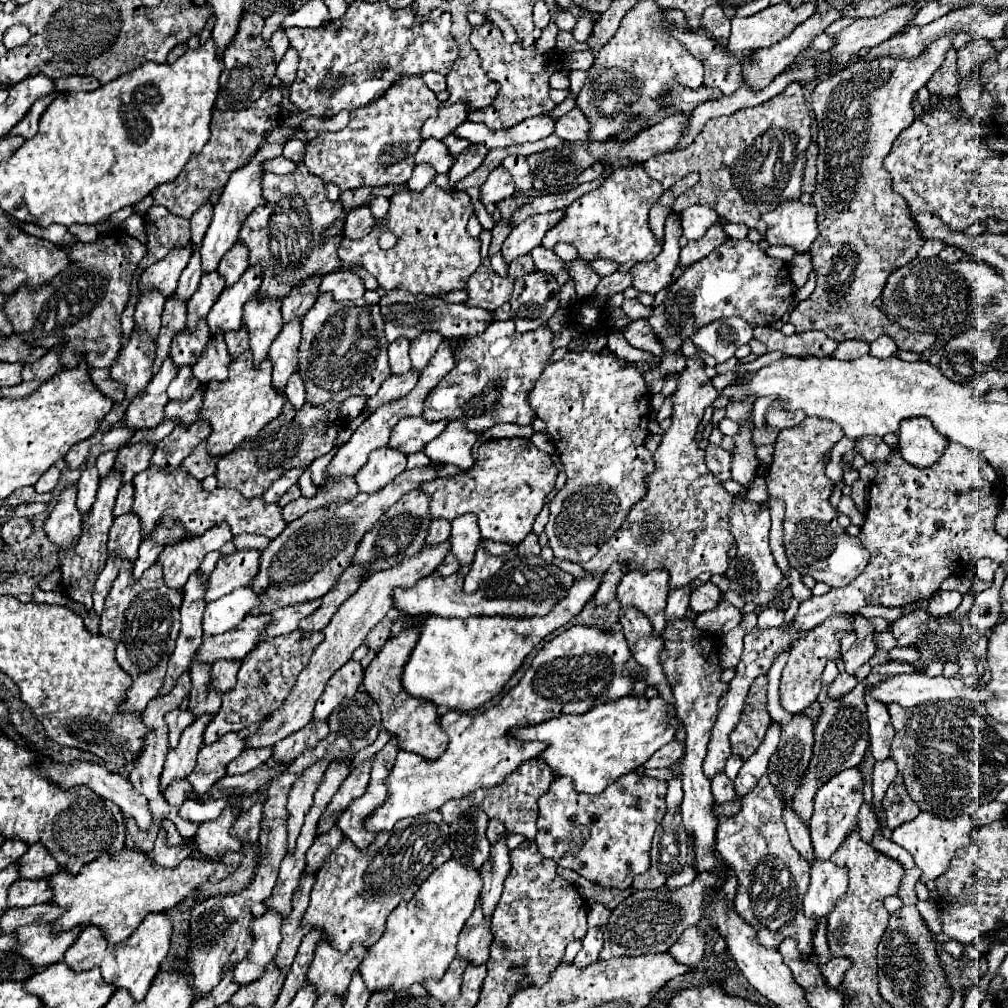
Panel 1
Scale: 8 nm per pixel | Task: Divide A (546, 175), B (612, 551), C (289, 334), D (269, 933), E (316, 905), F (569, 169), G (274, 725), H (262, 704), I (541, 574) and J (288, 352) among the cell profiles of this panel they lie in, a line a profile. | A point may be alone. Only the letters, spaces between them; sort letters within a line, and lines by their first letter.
A F
B
C J
D
E
G
H
I

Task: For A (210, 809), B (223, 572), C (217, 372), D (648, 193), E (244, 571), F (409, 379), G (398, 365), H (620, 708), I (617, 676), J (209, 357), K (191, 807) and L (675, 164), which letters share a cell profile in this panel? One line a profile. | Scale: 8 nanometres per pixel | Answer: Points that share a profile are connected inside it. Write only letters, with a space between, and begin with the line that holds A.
A K
B E
C J
D
F
G
H
I
L

